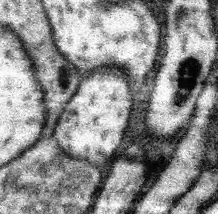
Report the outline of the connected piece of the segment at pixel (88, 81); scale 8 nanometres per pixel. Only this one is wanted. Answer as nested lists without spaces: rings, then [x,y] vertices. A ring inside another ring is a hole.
[[[100,67],[92,71],[86,79],[81,80],[56,123],[53,137],[58,147],[76,161],[88,161],[98,168],[108,163],[112,156],[118,154],[116,149],[122,142],[134,106],[133,96],[130,83],[120,69]]]

